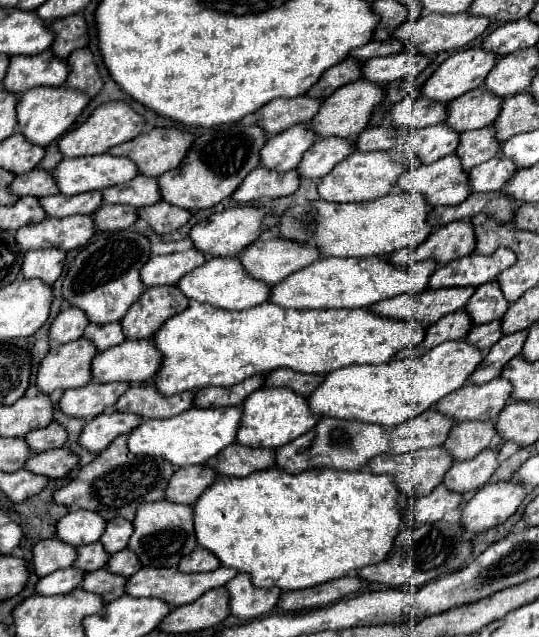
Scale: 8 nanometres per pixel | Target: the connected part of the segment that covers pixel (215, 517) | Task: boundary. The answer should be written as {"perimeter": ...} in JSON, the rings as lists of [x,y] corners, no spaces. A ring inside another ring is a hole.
{"perimeter":[[[277,468],[269,470],[259,470],[255,474],[249,474],[245,478],[227,478],[219,476],[205,492],[199,496],[199,500],[193,504],[193,526],[195,526],[195,536],[197,544],[211,554],[215,554],[225,568],[235,568],[237,572],[247,572],[253,576],[253,586],[257,588],[279,588],[279,590],[303,590],[303,588],[313,588],[317,584],[341,578],[349,572],[355,572],[359,568],[365,568],[373,562],[381,562],[387,552],[393,546],[393,536],[397,534],[397,528],[401,526],[401,510],[397,506],[399,492],[393,484],[393,478],[383,474],[371,474],[371,472],[345,472],[345,470],[331,470],[331,468],[317,468],[317,470],[307,470],[305,474],[287,474]]]}

